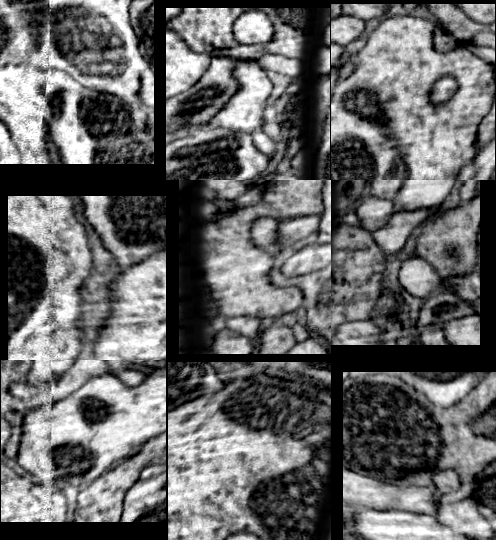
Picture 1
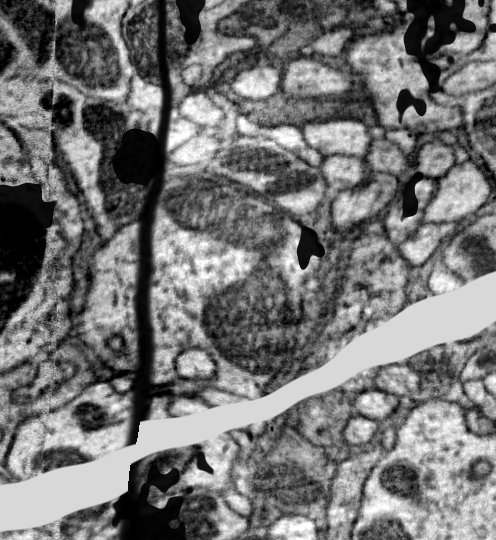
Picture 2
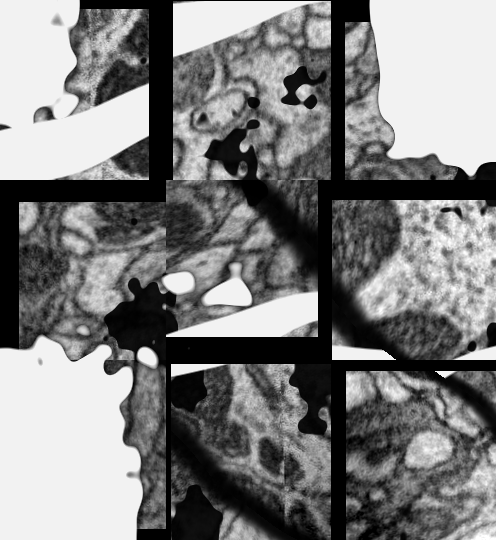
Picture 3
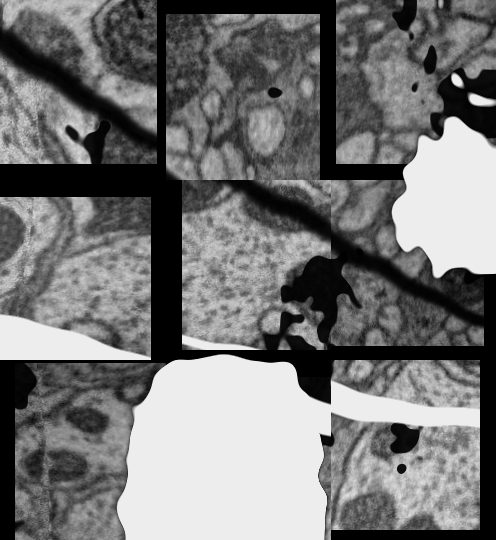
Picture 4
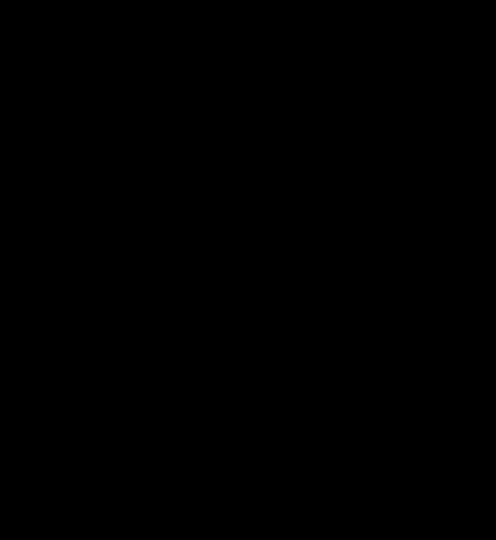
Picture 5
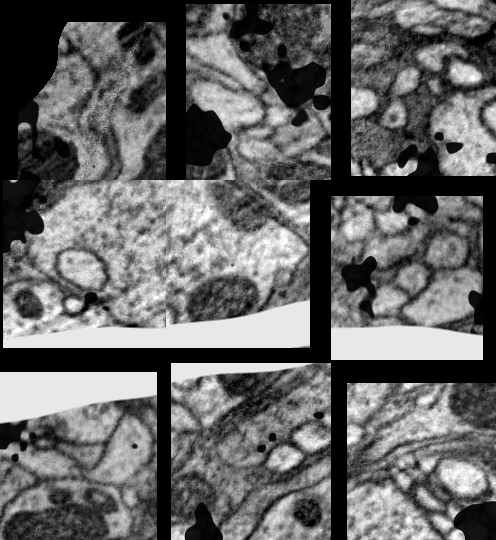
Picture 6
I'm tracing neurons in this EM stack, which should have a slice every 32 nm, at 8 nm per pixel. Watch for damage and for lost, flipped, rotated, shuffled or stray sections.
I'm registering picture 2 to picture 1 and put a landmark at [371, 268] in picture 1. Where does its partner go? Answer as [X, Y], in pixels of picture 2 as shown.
[401, 278]

